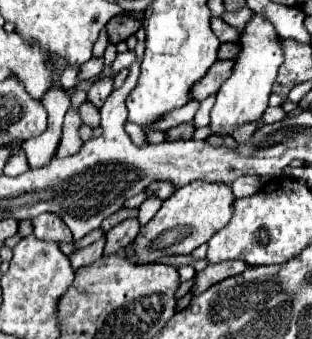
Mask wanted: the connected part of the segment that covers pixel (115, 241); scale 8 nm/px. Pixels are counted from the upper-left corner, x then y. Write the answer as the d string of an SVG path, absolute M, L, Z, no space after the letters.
M130 218L130 220L120 222L116 228L112 228L112 230L106 234L104 256L122 252L122 250L138 236L138 232L140 232L140 224L138 224L136 218Z

